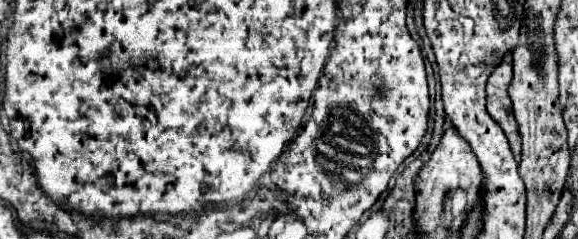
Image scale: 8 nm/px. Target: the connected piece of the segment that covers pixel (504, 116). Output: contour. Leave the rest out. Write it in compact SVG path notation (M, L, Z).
M505 56L505 60L491 72L489 84L487 84L487 110L489 116L503 128L511 152L515 156L515 160L521 160L521 136L517 130L517 122L513 116L513 108L511 108L511 98L509 98L509 84L513 80L513 62L511 56Z

